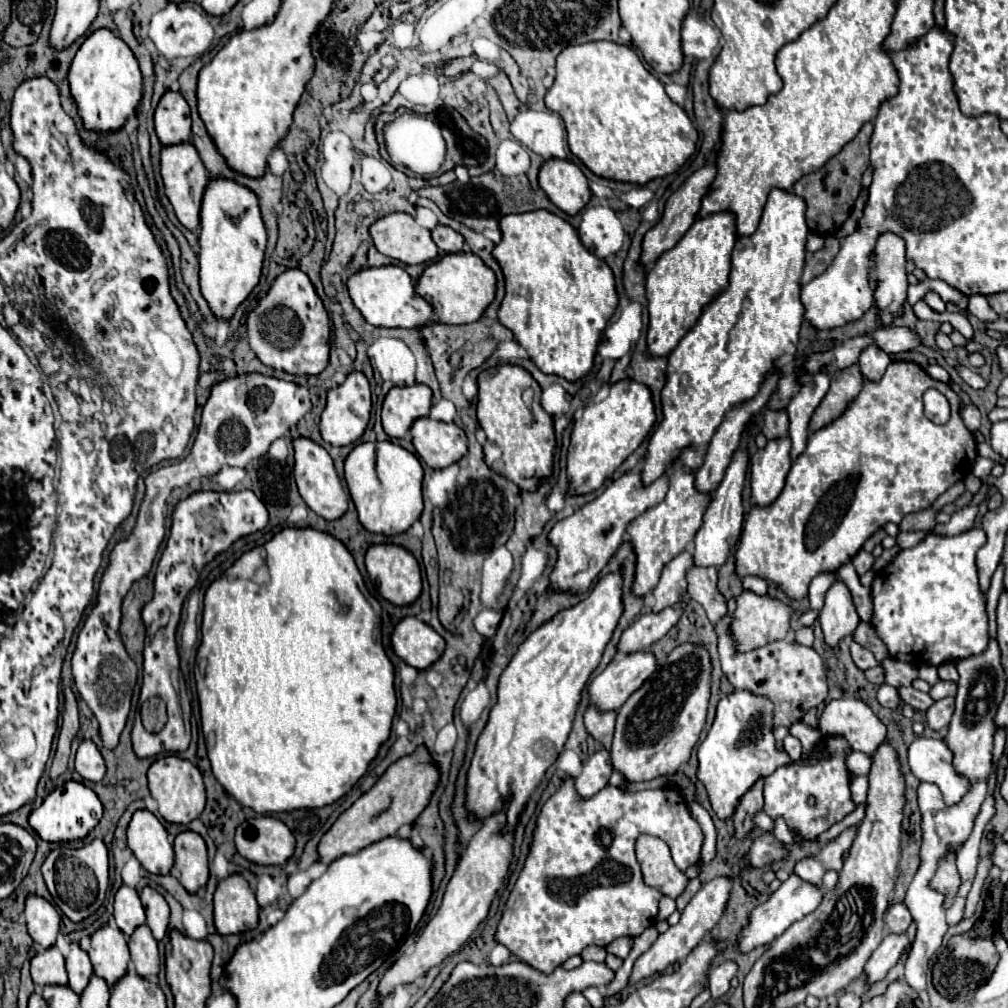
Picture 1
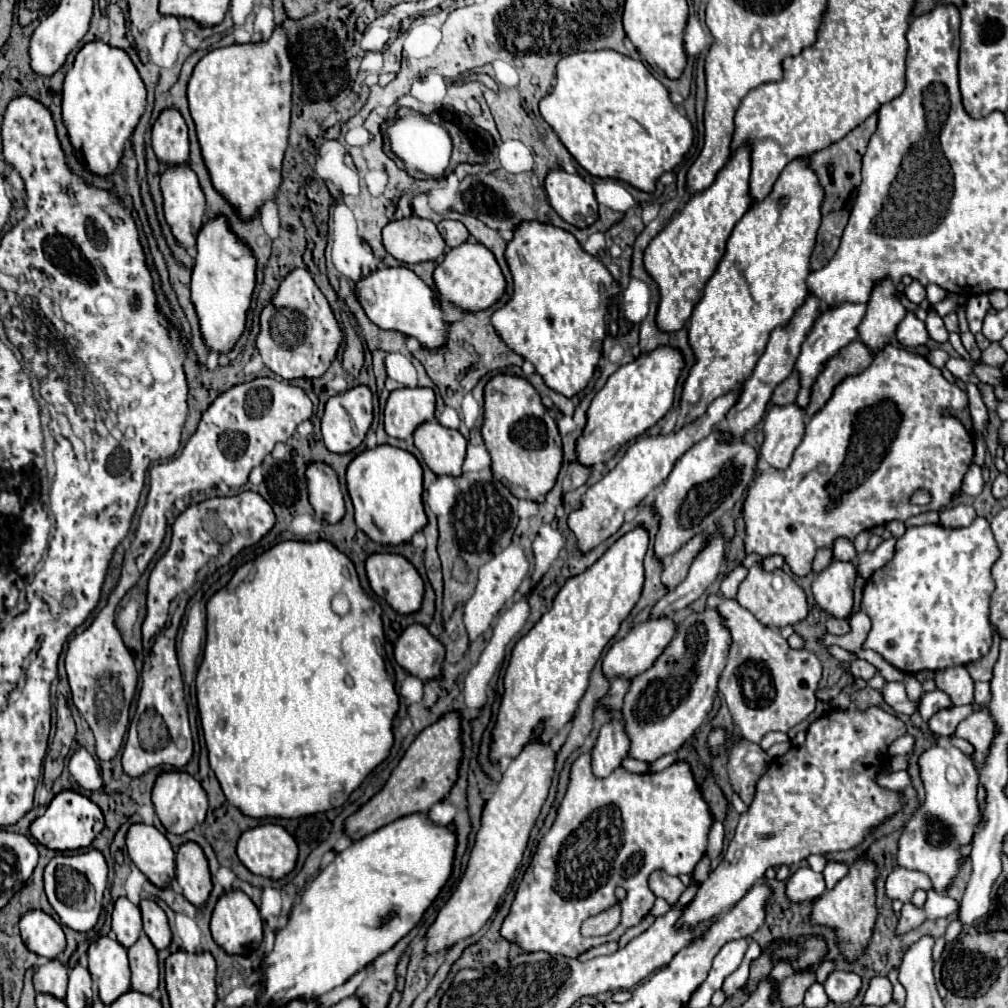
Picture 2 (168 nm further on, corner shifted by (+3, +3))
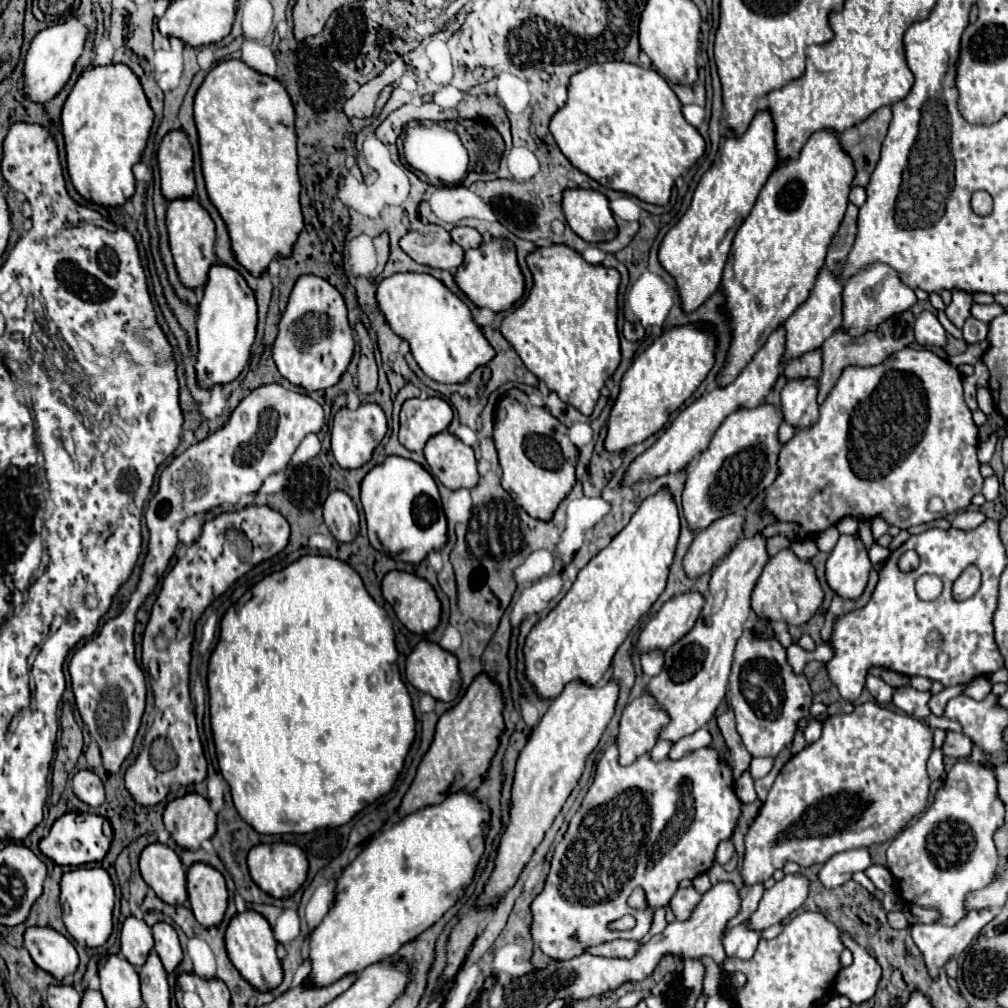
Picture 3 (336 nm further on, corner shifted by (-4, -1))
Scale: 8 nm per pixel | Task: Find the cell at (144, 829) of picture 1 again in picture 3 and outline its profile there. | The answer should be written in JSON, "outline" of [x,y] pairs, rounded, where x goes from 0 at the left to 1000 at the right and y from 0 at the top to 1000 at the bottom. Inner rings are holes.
{"outline":[[[159,835],[147,837],[139,847],[139,865],[143,875],[163,895],[177,899],[187,893],[185,861],[169,839]]]}

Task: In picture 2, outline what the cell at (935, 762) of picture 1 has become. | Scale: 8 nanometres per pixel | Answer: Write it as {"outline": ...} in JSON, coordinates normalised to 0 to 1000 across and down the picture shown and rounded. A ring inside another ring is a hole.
{"outline":[[[926,740],[912,752],[914,772],[918,778],[918,796],[910,802],[904,813],[898,817],[890,835],[890,857],[900,863],[912,863],[926,875],[930,887],[939,887],[939,879],[953,865],[959,849],[951,841],[963,837],[971,819],[971,768],[967,756],[953,744]],[[943,746],[943,750],[941,750]]]}

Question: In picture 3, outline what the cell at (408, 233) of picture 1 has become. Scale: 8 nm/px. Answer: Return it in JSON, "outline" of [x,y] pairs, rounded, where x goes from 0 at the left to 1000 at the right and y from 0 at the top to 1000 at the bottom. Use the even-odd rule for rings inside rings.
{"outline":[[[438,224],[407,228],[397,236],[397,246],[415,262],[438,268],[450,268],[460,258],[460,248],[446,236]]]}

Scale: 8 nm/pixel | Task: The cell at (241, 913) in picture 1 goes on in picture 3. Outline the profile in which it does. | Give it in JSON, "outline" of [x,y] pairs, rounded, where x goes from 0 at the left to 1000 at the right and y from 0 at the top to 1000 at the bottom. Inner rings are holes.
{"outline":[[[244,903],[244,905],[234,907],[224,921],[222,933],[224,933],[228,954],[236,960],[240,970],[244,970],[252,980],[270,982],[280,974],[280,960],[278,960],[278,952],[274,946],[276,935],[270,927],[266,913],[260,907],[256,907],[254,903]]]}

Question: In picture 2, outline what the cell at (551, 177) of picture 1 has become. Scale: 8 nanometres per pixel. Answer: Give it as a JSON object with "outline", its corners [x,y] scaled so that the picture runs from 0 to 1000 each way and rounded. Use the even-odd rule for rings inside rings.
{"outline":[[[547,169],[541,177],[541,188],[549,208],[572,226],[584,226],[594,216],[594,202],[588,185],[572,173]]]}

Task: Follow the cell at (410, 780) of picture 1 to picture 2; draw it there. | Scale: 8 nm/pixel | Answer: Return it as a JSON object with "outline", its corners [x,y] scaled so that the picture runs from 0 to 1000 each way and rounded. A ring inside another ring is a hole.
{"outline":[[[443,706],[432,718],[424,720],[406,740],[404,748],[398,752],[396,760],[390,764],[380,784],[372,788],[358,804],[344,812],[342,825],[352,831],[358,831],[398,810],[410,806],[424,806],[430,798],[439,794],[455,770],[455,758],[459,752],[459,738],[455,730],[457,730],[455,706]]]}

